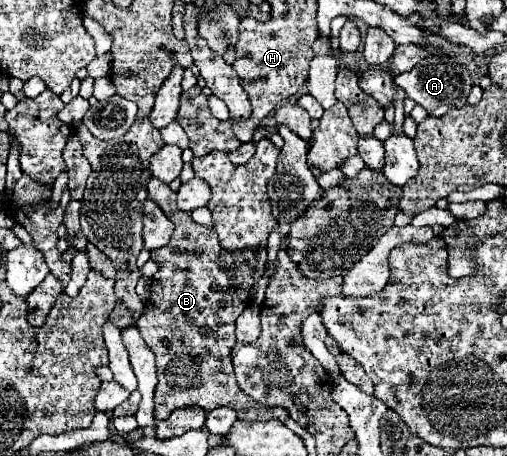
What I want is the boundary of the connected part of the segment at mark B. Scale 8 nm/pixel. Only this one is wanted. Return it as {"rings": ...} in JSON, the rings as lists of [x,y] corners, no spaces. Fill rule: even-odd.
{"rings":[[[151,178],[147,184],[149,198],[167,214],[167,218],[175,224],[175,232],[171,242],[163,248],[151,250],[151,260],[159,264],[159,270],[151,278],[151,296],[145,302],[145,310],[137,322],[137,328],[149,348],[155,352],[157,358],[157,390],[155,390],[155,414],[157,420],[167,418],[173,410],[185,406],[201,406],[203,410],[213,410],[219,406],[229,406],[237,410],[241,420],[281,420],[289,418],[285,408],[267,408],[247,394],[241,392],[237,386],[233,364],[231,364],[231,348],[235,344],[235,320],[247,308],[249,294],[247,290],[255,284],[255,280],[263,274],[267,262],[267,250],[221,250],[217,242],[217,232],[205,226],[199,226],[191,220],[191,212],[183,212],[177,208],[175,198],[177,194],[157,178]]]}

